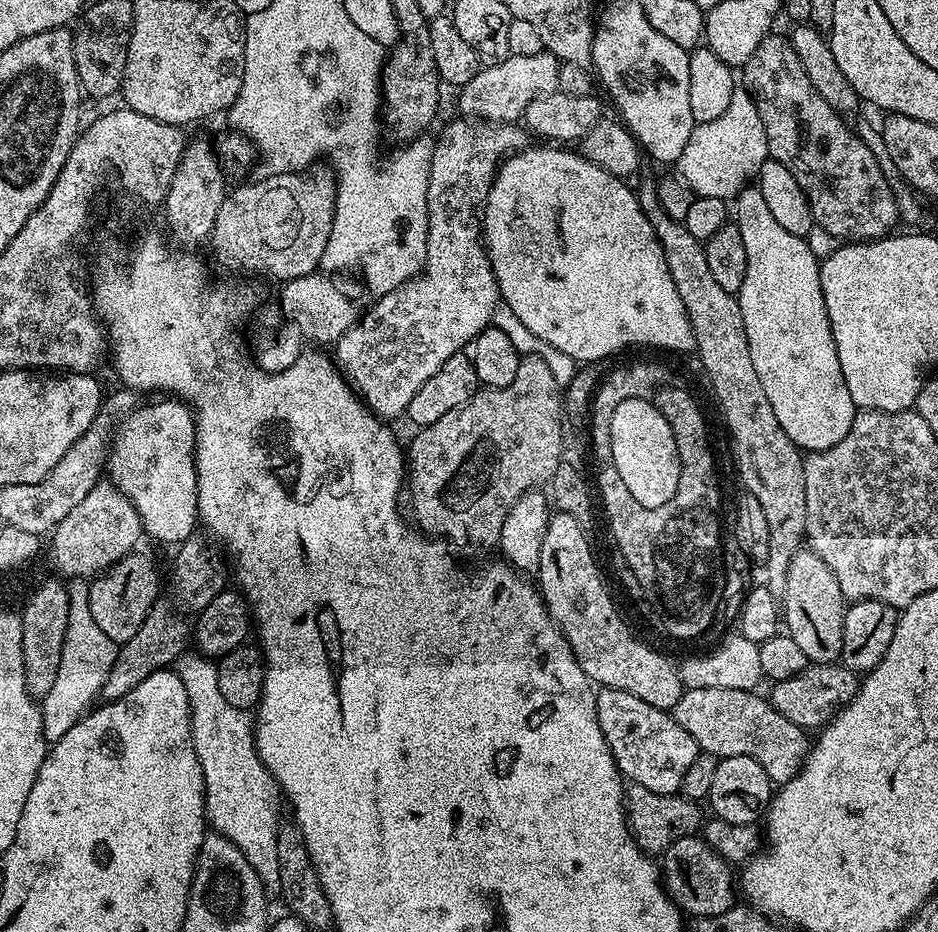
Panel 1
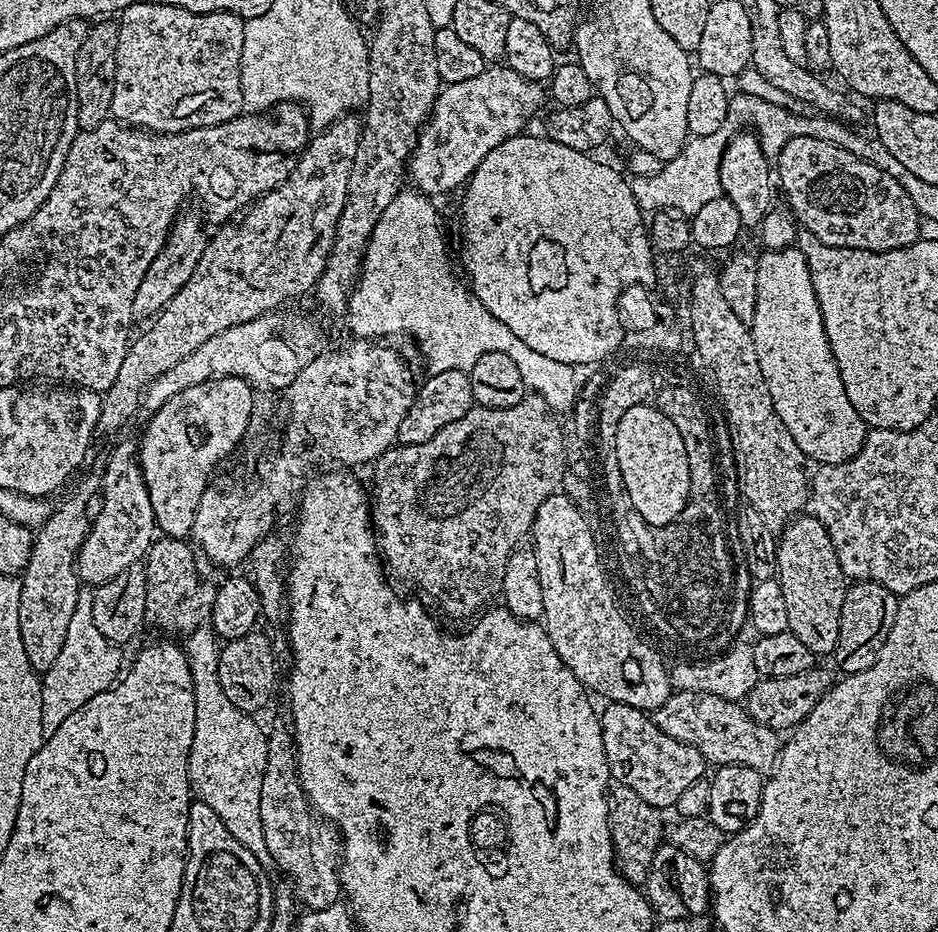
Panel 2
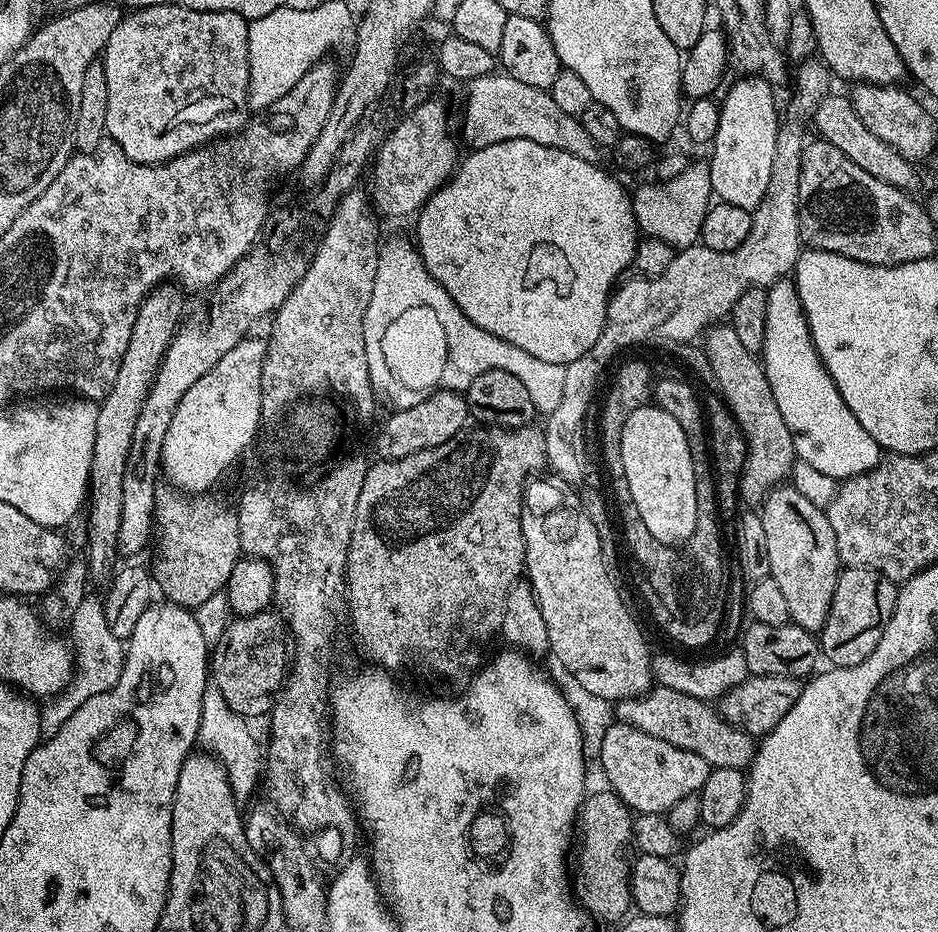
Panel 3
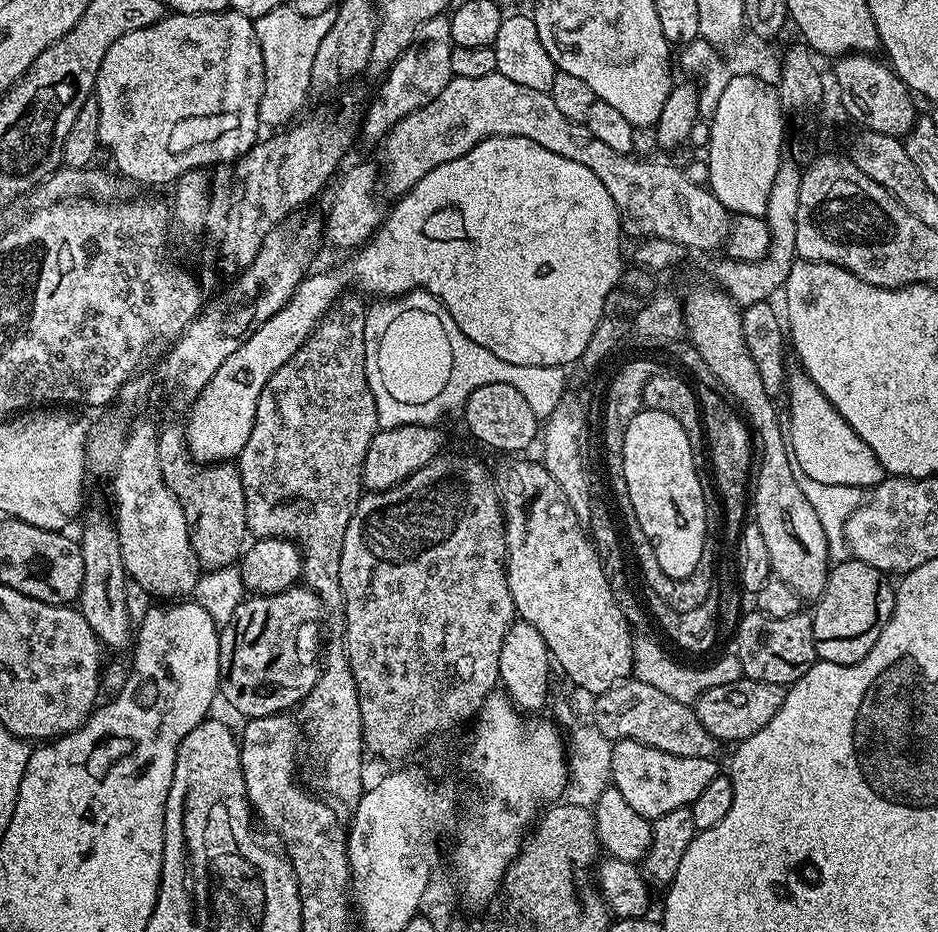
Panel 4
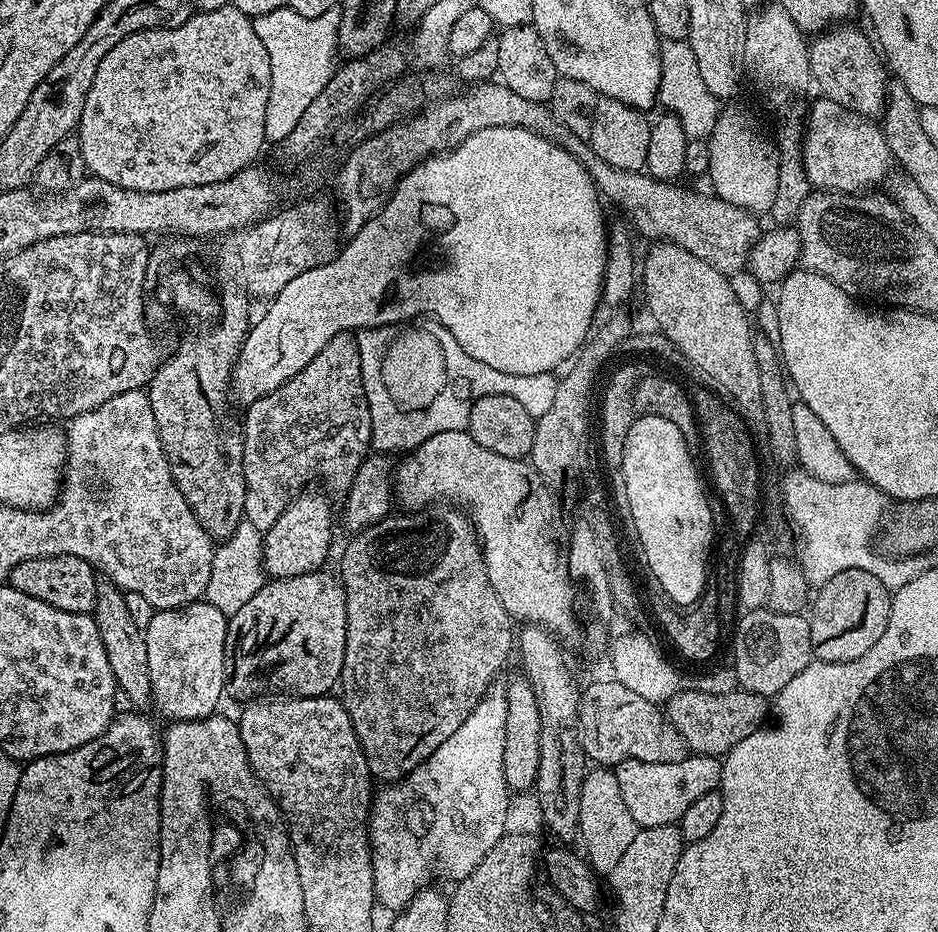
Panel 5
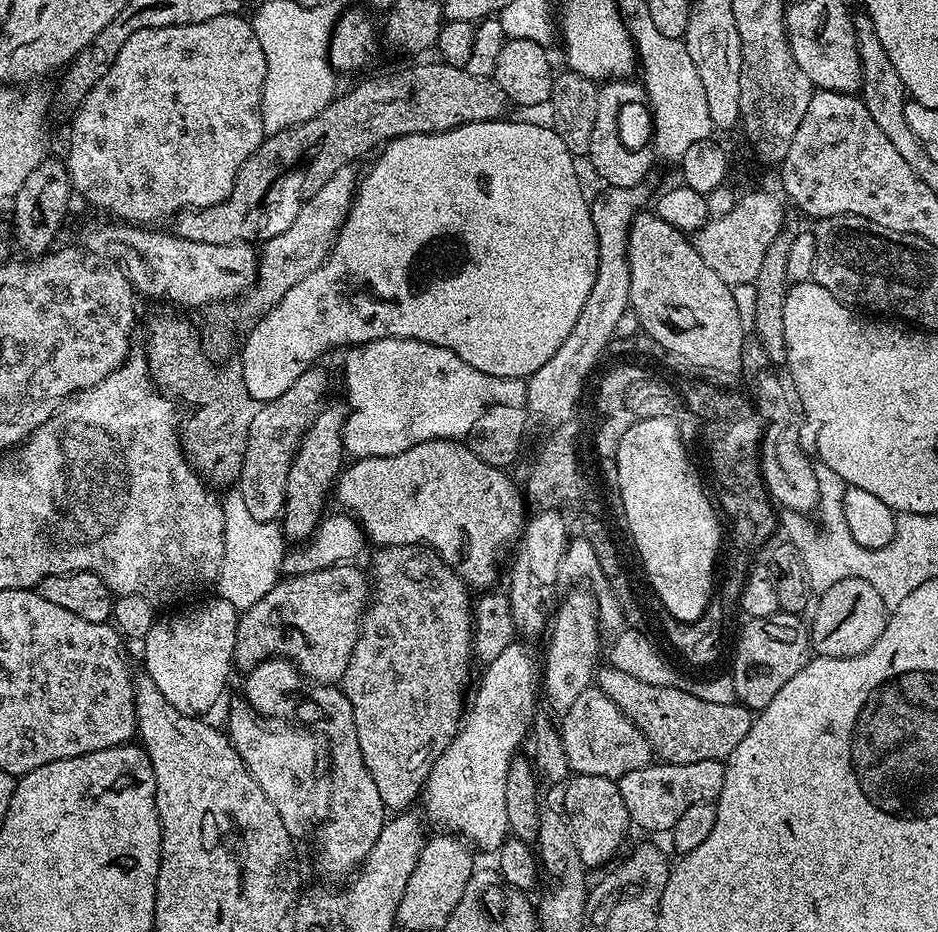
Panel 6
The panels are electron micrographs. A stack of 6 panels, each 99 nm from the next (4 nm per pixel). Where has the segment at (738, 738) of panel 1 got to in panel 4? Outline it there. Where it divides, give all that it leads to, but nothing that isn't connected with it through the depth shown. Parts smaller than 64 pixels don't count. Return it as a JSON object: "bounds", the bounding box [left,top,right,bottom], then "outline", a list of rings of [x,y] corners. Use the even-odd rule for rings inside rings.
{"bounds":[595,678,718,758],"outline":[[[629,678],[610,690],[599,693],[596,700],[595,723],[609,740],[633,740],[666,754],[678,754],[682,758],[715,757],[718,742],[698,722],[695,711],[689,705],[678,702],[646,682]]]}

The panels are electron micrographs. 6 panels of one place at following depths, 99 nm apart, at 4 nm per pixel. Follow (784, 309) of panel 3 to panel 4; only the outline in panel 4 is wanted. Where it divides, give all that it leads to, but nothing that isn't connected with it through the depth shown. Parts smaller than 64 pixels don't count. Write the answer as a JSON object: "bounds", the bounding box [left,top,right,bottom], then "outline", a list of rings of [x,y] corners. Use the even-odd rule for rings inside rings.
{"bounds":[790,374,886,490],"outline":[[[797,374],[791,377],[790,392],[792,388],[792,432],[790,428],[790,451],[802,462],[802,470],[810,474],[818,482],[826,482],[826,486],[854,486],[861,490],[871,490],[885,479],[886,473],[878,458],[872,456],[872,451],[864,446],[862,438],[854,434],[854,430],[846,422],[846,418],[840,416],[840,411],[832,407],[832,403],[814,386],[810,377]]]}

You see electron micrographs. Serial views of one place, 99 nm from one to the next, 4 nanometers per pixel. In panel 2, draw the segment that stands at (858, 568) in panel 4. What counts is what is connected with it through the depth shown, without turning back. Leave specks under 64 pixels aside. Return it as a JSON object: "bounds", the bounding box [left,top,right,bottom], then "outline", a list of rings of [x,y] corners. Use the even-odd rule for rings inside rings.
{"bounds":[834,580,898,673],"outline":[[[857,580],[845,587],[834,653],[841,673],[861,672],[874,666],[878,650],[882,650],[882,642],[886,642],[886,634],[890,634],[890,626],[894,626],[897,603],[898,597],[893,592],[873,580]]]}

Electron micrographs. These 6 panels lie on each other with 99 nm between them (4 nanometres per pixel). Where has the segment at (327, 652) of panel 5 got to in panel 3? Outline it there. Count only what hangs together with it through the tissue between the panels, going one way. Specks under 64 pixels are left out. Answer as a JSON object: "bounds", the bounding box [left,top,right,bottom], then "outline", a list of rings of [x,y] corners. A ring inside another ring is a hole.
{"bounds":[210,611,290,718],"outline":[[[275,611],[259,612],[253,616],[235,617],[226,626],[222,638],[214,645],[210,652],[210,680],[211,683],[226,698],[230,710],[239,716],[253,718],[271,713],[272,703],[280,694],[284,681],[290,671],[290,633],[284,620]]]}

